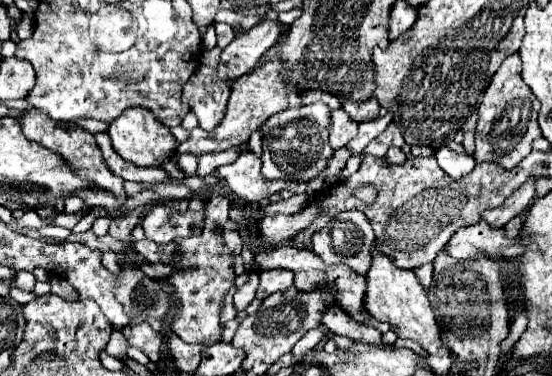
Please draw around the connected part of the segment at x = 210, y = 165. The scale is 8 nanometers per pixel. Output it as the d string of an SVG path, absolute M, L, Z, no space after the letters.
M232 147L232 149L224 151L224 153L214 153L214 155L206 155L206 157L198 157L198 171L196 171L196 175L198 177L206 177L206 175L214 173L218 167L236 161L236 157L238 157L236 147Z

